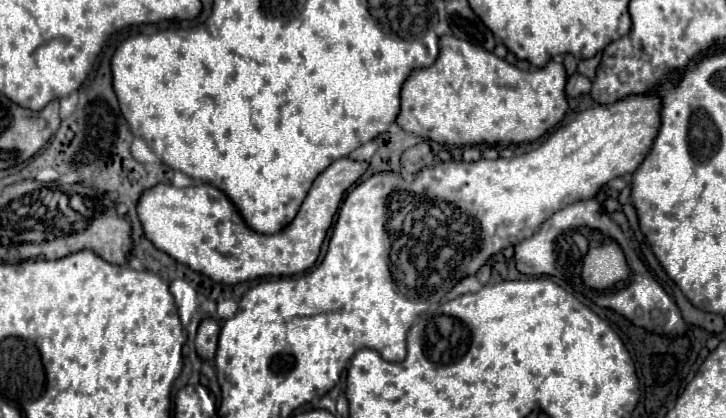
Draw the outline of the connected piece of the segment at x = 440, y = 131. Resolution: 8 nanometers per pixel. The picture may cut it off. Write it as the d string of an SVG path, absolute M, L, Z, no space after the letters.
M440 36L440 56L430 68L414 70L402 86L398 124L416 136L448 146L496 146L534 142L568 112L568 74L564 64L548 62L538 70L518 70L476 44Z

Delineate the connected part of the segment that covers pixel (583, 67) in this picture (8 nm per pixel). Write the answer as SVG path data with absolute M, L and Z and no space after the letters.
M596 54L594 58L588 58L588 60L580 60L580 62L578 62L578 72L584 74L588 80L594 80L596 68L598 68L600 60L602 60L602 54Z

